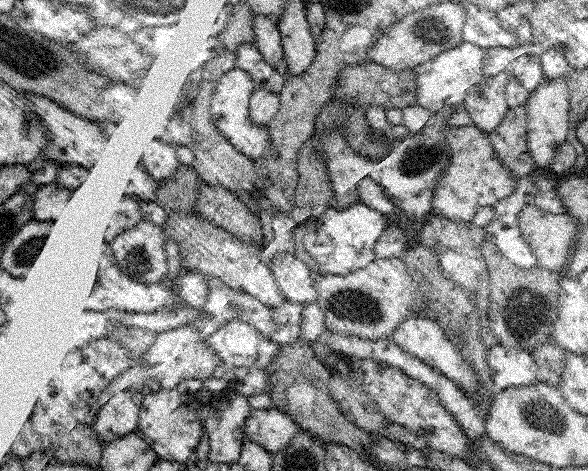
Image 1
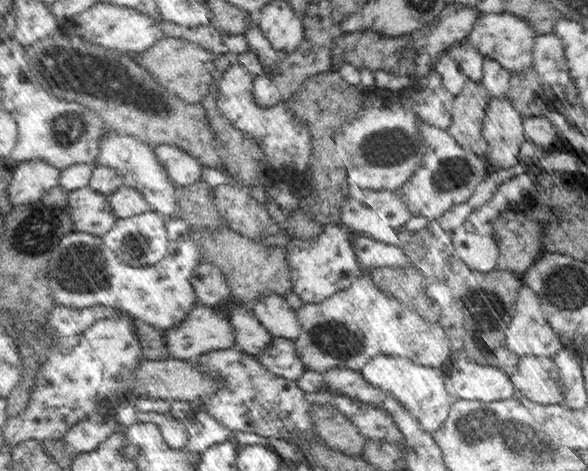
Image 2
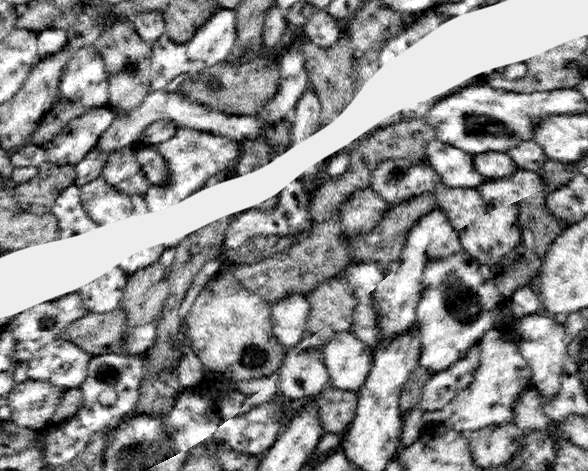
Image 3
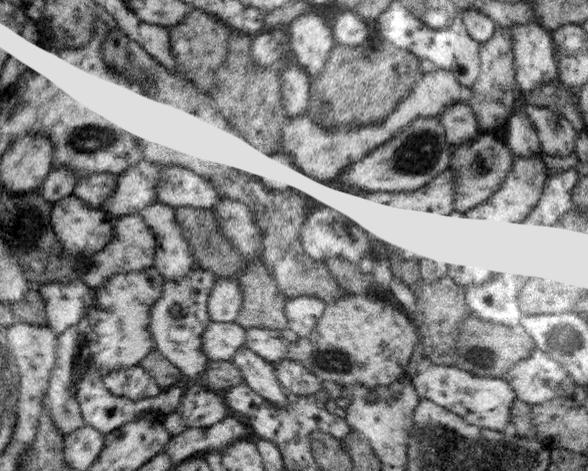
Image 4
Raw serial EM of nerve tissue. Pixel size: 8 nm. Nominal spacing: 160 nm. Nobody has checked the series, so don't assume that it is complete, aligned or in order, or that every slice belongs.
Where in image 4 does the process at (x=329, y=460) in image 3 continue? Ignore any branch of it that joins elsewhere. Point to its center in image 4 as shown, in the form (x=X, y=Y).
(x=183, y=447)

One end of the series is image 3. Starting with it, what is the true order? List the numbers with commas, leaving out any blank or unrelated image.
3, 4, 2, 1

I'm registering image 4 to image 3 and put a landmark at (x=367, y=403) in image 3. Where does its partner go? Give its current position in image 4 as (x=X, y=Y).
(x=209, y=373)

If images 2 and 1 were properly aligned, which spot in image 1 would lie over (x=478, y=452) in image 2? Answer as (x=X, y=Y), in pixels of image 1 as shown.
(x=517, y=446)

